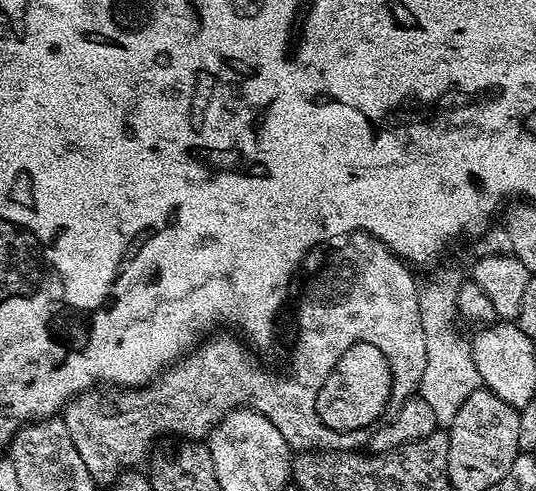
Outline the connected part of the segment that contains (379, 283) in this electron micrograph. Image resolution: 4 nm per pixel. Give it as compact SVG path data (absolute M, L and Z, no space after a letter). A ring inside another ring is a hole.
M359 231L354 233L350 245L336 248L332 263L321 266L315 282L303 284L304 292L298 298L298 305L304 309L304 326L299 330L308 327L308 323L324 323L324 327L308 327L308 335L312 335L312 343L316 343L316 347L320 347L324 339L332 339L332 335L340 335L340 347L344 347L344 343L354 345L352 339L360 335L360 342L375 345L390 363L393 385L391 393L405 395L407 399L417 394L426 367L426 333L422 326L420 287L410 271L411 268L397 258L384 242L366 231ZM328 319L344 319L348 327L344 327L344 331L332 331L332 327L328 327Z

